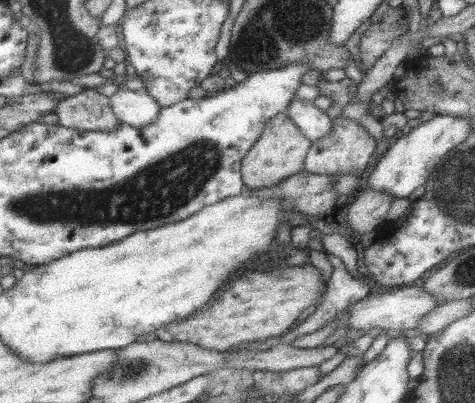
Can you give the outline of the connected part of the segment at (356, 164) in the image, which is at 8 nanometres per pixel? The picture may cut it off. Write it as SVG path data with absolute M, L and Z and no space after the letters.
M341 115L332 119L332 128L322 138L311 143L304 160L308 173L324 175L365 176L370 155L377 149L377 142L361 127L360 123Z

